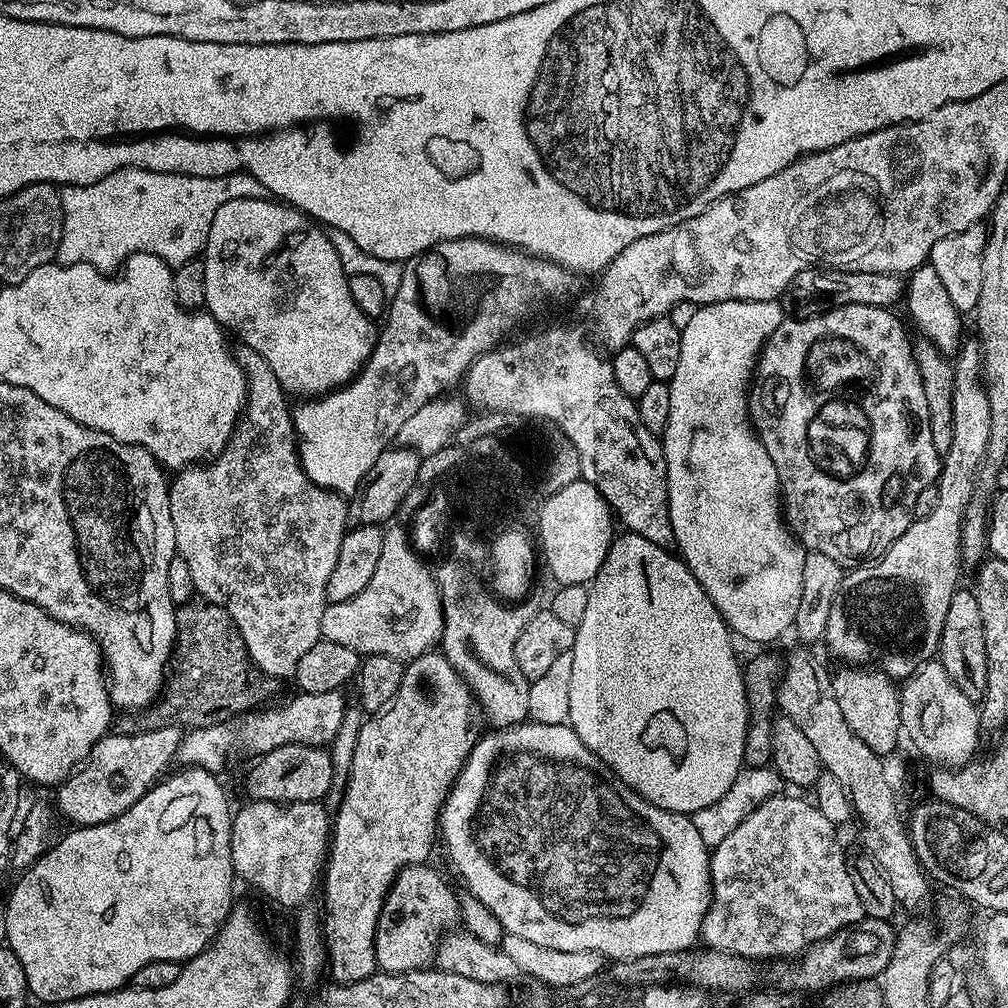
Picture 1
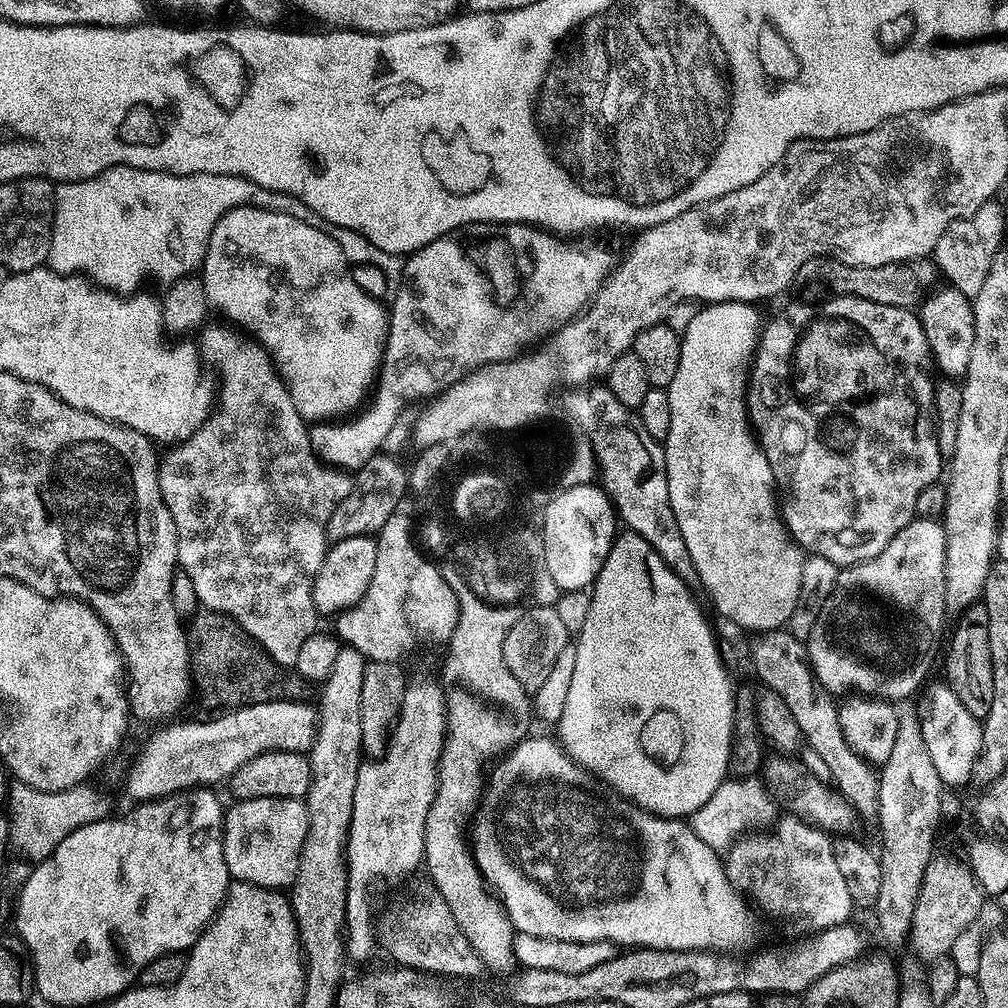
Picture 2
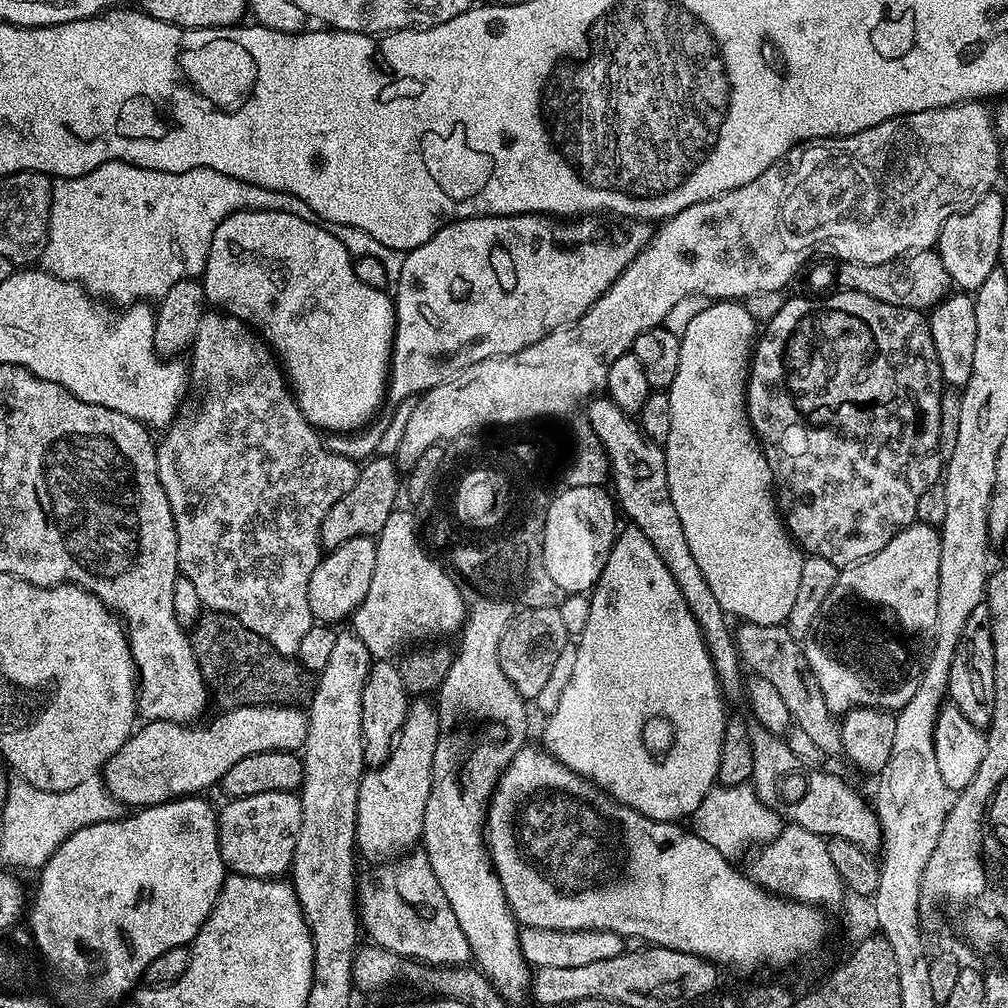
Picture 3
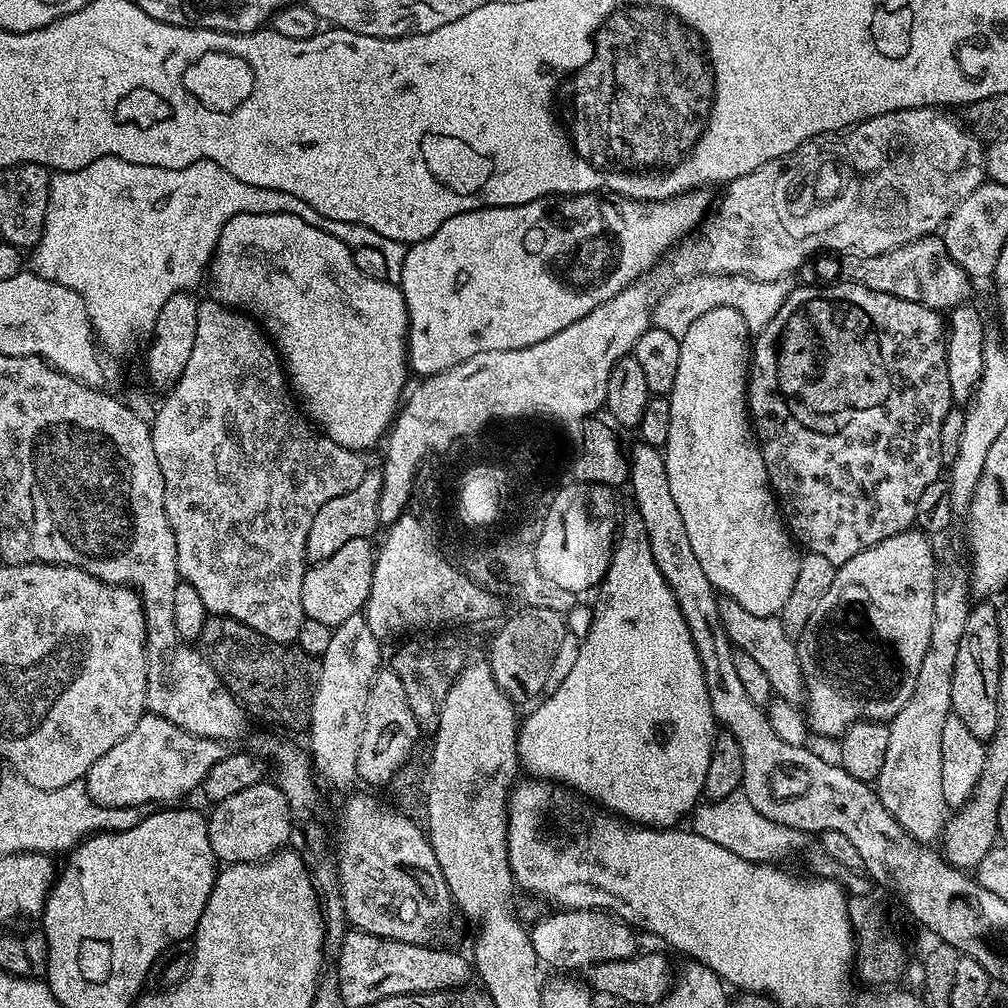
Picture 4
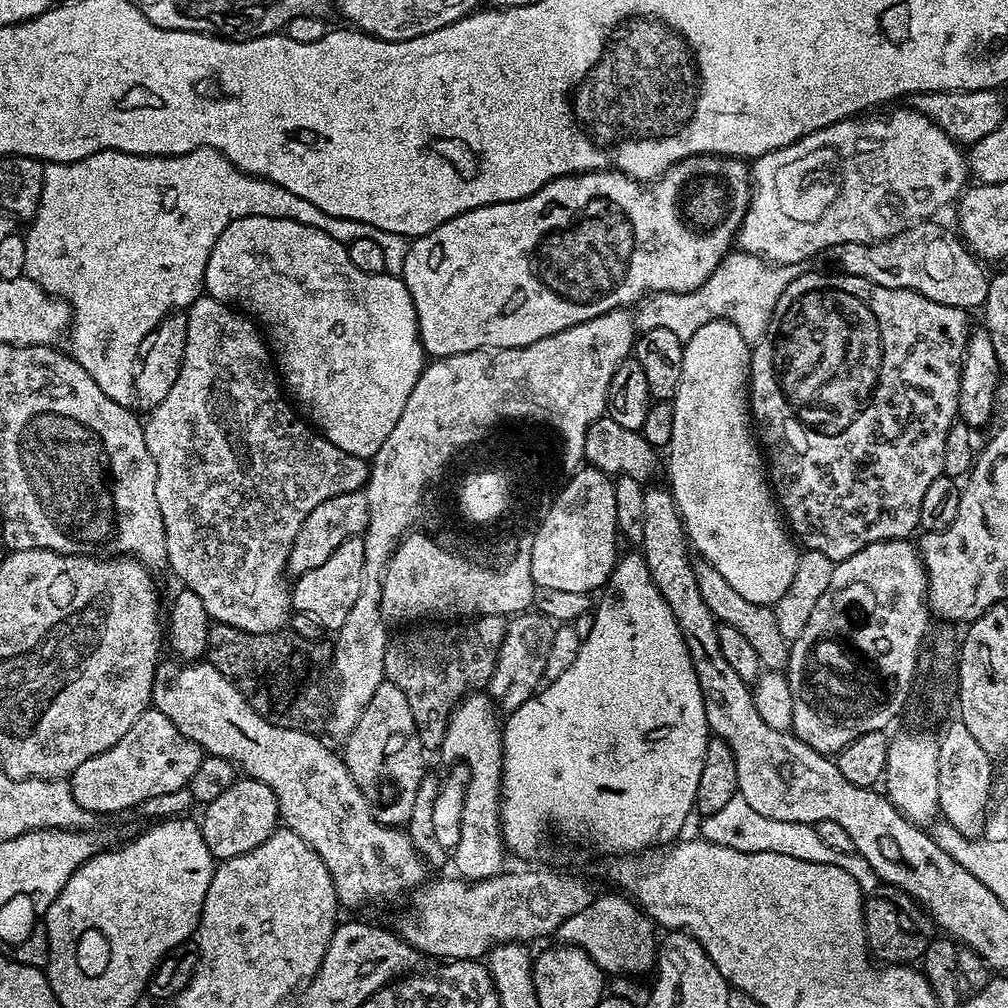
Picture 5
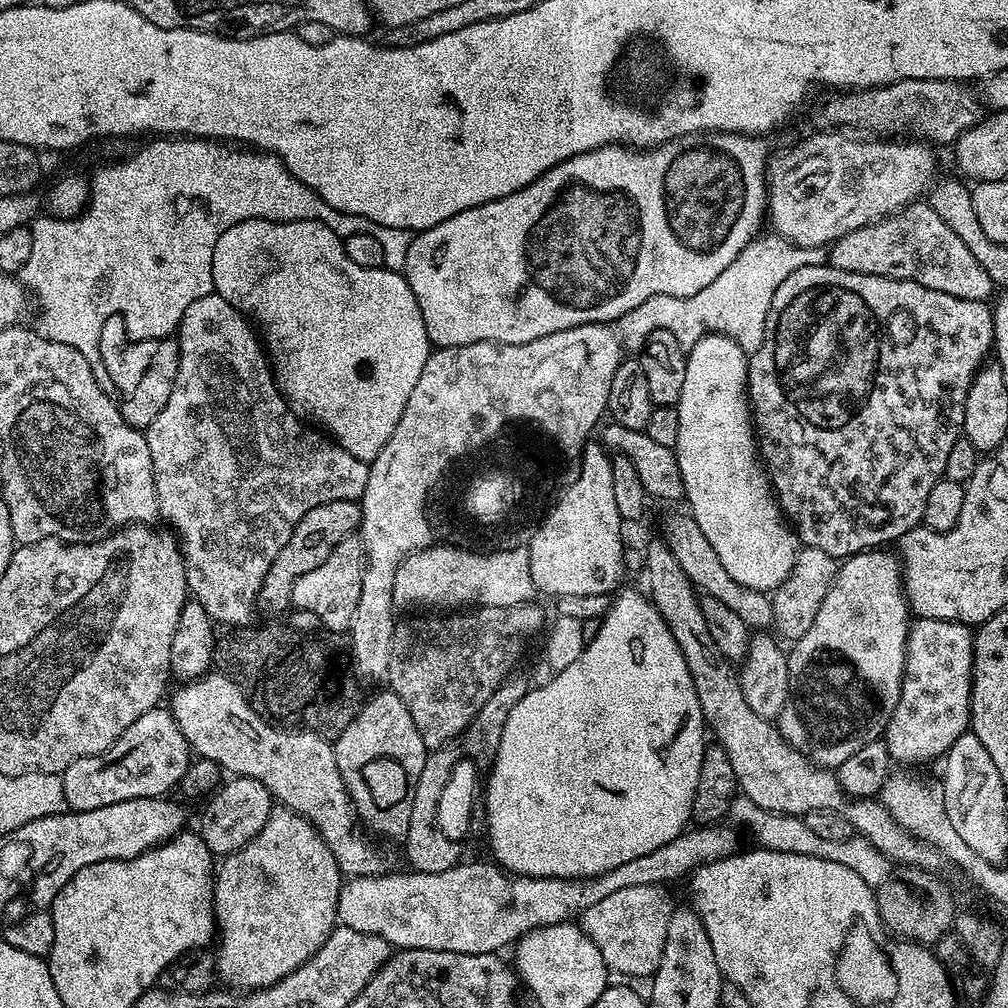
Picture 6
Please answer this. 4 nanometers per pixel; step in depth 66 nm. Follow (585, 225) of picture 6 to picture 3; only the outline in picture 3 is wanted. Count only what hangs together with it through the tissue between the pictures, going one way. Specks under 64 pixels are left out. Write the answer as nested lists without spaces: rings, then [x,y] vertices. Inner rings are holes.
[[[533,214],[531,216],[467,216],[465,220],[454,220],[445,224],[422,246],[411,249],[405,255],[402,262],[402,274],[394,285],[394,303],[396,305],[396,333],[392,339],[392,362],[388,369],[388,386],[386,396],[391,400],[404,400],[407,396],[419,397],[430,391],[434,386],[452,379],[471,364],[482,362],[491,356],[509,356],[518,350],[526,350],[534,342],[546,338],[555,328],[565,328],[573,324],[598,298],[612,285],[626,270],[626,266],[635,256],[640,253],[641,248],[650,239],[650,228],[647,223],[636,222],[631,225],[625,240],[607,240],[604,236],[596,236],[593,240],[576,241],[576,232],[572,228],[563,228],[563,223],[557,222],[547,214]]]

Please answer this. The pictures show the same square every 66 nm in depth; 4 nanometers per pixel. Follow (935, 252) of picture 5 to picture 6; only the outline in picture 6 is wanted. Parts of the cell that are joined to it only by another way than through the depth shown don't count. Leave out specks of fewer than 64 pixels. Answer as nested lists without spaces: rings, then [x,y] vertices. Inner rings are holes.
[[[928,202],[909,204],[901,212],[833,240],[827,249],[827,263],[854,274],[874,274],[882,278],[918,282],[930,290],[954,294],[954,298],[987,301],[994,292],[990,274],[982,270],[978,258],[970,254],[966,242],[954,234]]]

